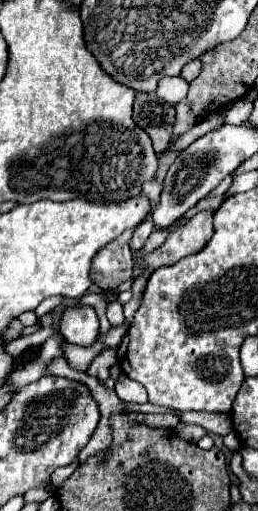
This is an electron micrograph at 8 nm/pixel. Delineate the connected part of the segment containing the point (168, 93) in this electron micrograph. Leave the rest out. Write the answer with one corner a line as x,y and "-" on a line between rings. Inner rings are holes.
165,77
159,81
157,97
171,103
171,105
177,105
181,99
185,99
187,87
189,87
187,81
181,77

